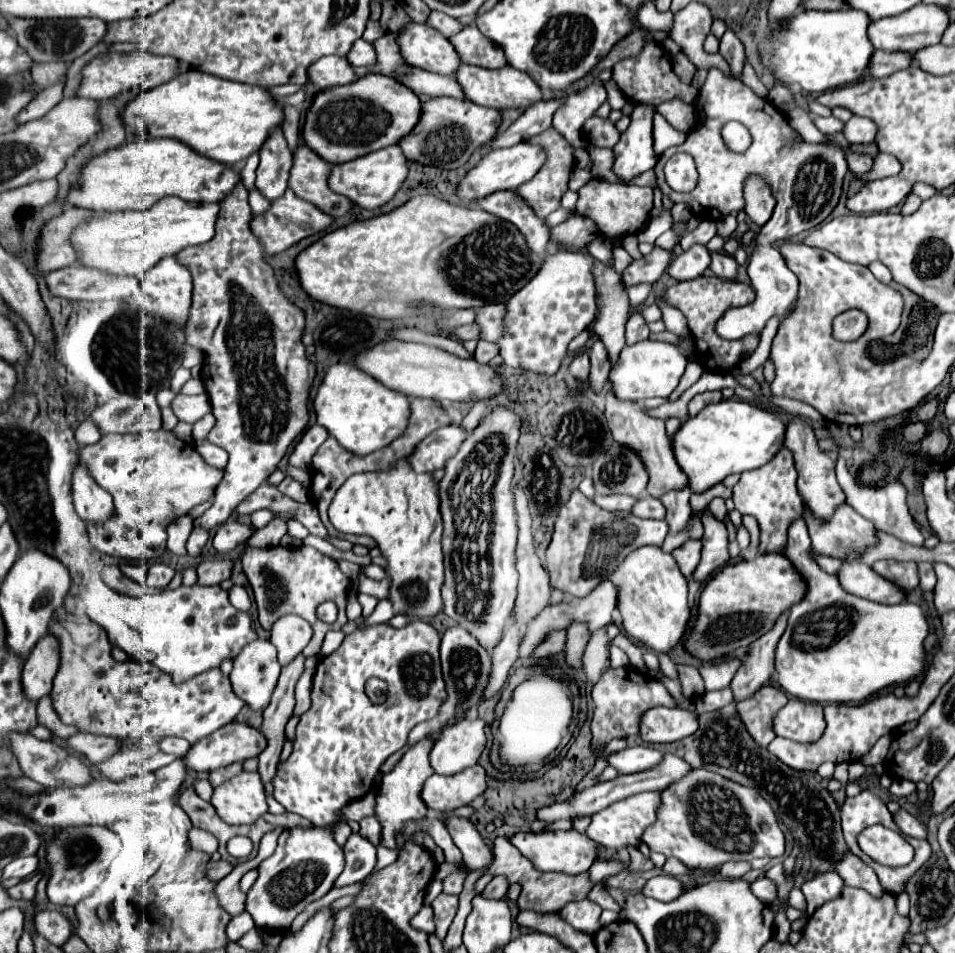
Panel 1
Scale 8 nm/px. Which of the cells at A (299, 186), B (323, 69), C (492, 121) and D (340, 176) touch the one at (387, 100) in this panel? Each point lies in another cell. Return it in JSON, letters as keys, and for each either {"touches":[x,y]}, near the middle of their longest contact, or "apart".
{"A":{"touches":[317,153]},"B":{"touches":[338,85]},"C":{"touches":[415,126]},"D":{"touches":[365,154]}}

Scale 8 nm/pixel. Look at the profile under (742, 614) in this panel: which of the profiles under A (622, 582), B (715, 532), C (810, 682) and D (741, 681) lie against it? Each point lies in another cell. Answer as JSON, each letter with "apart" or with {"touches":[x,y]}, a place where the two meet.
{"A":{"touches":[687,632]},"B":{"touches":[715,572]},"C":{"touches":[802,576]},"D":{"touches":[766,633]}}

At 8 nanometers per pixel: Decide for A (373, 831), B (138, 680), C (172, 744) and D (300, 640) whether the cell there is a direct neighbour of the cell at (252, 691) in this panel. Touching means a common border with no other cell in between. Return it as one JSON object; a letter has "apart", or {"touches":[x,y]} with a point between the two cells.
{"A":"apart","B":{"touches":[234,692]},"C":"apart","D":{"touches":[277,652]}}

